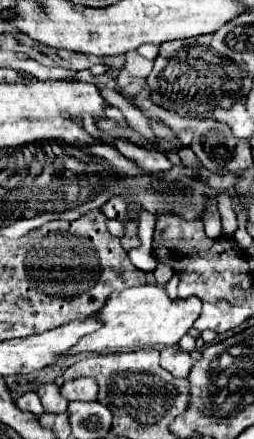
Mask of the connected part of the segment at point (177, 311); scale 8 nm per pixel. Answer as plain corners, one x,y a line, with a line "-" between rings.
140,285
124,289
122,293
110,293
106,305
96,313
102,327
82,337
78,345
74,345
74,349
62,355
68,357
78,353
104,353
108,349
134,351
142,347
176,345
200,315
200,305
202,303
196,297
190,297
186,301
170,301
162,285

